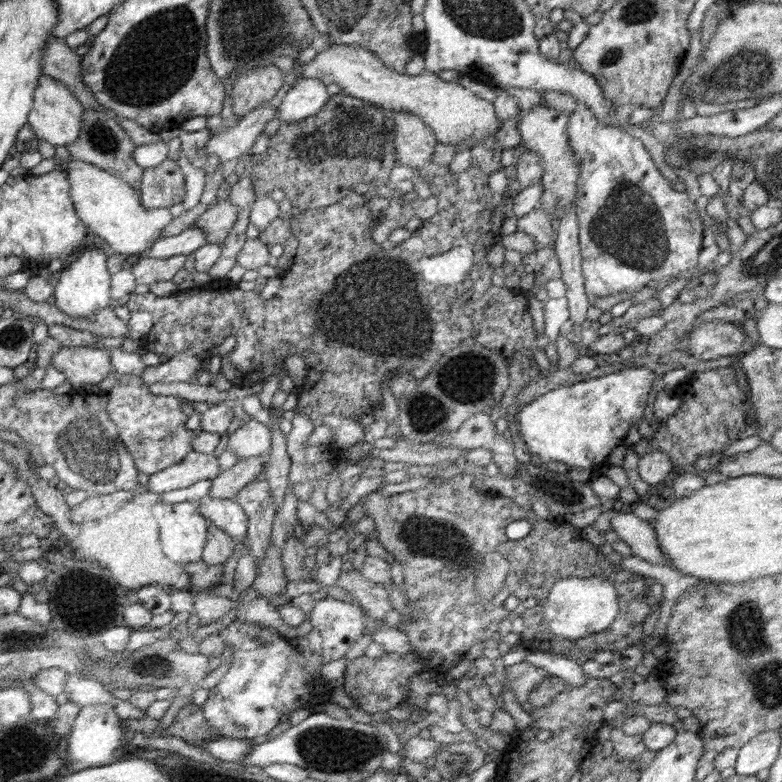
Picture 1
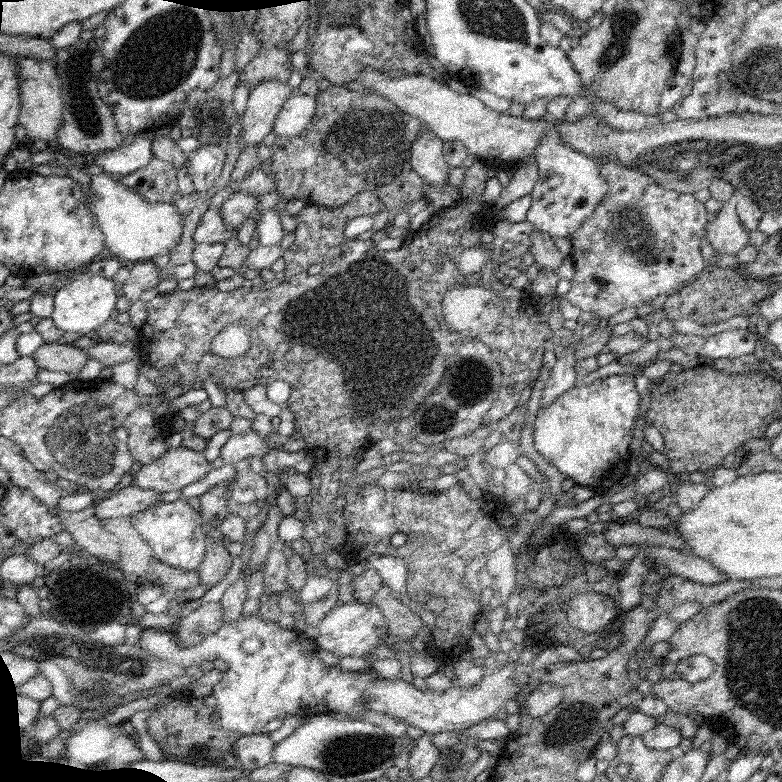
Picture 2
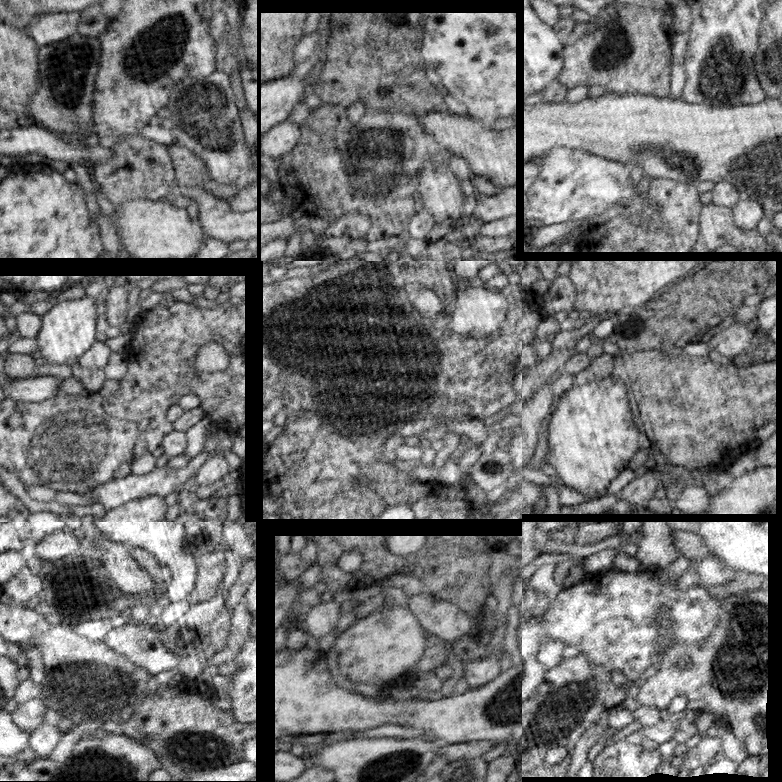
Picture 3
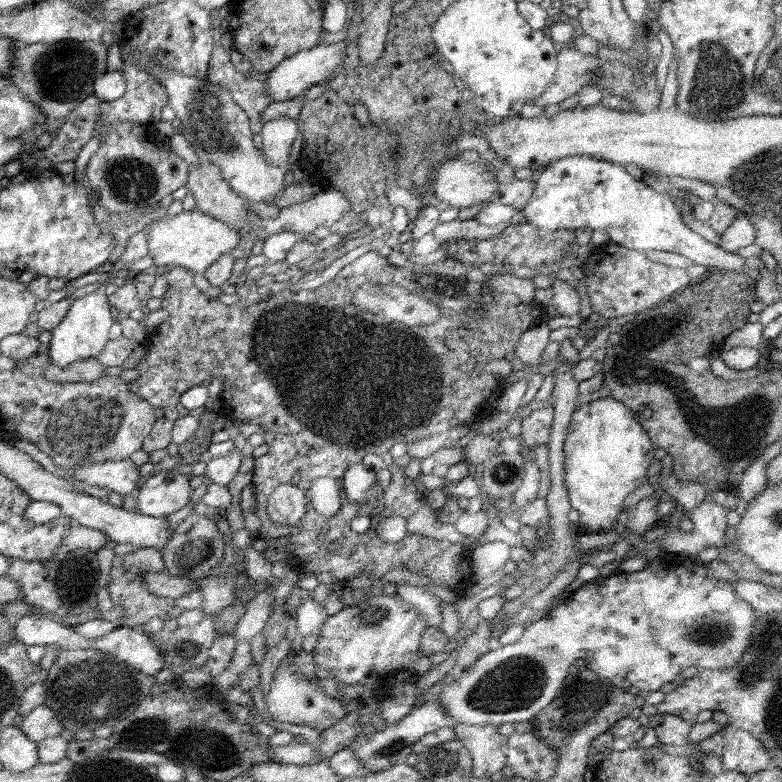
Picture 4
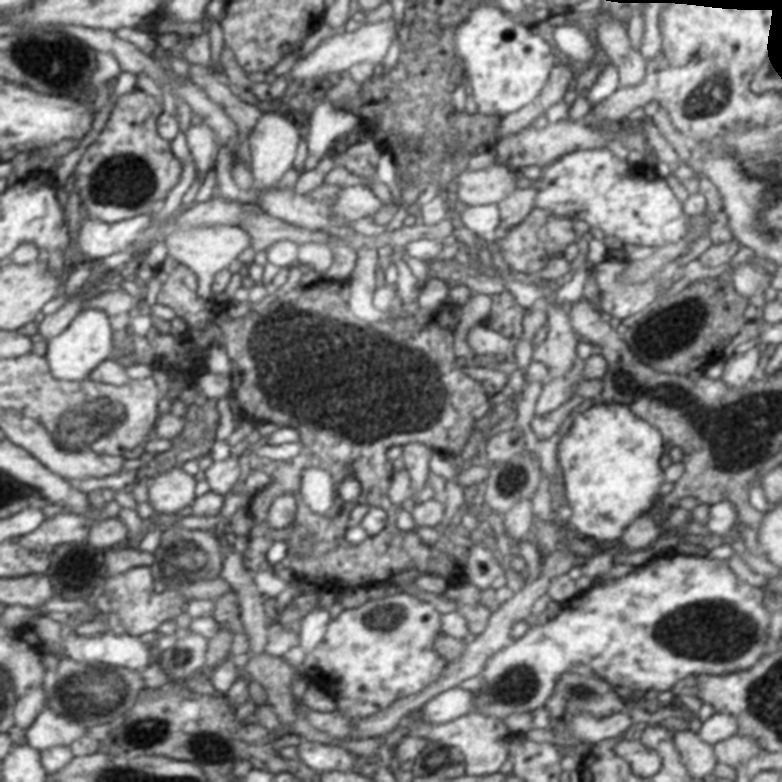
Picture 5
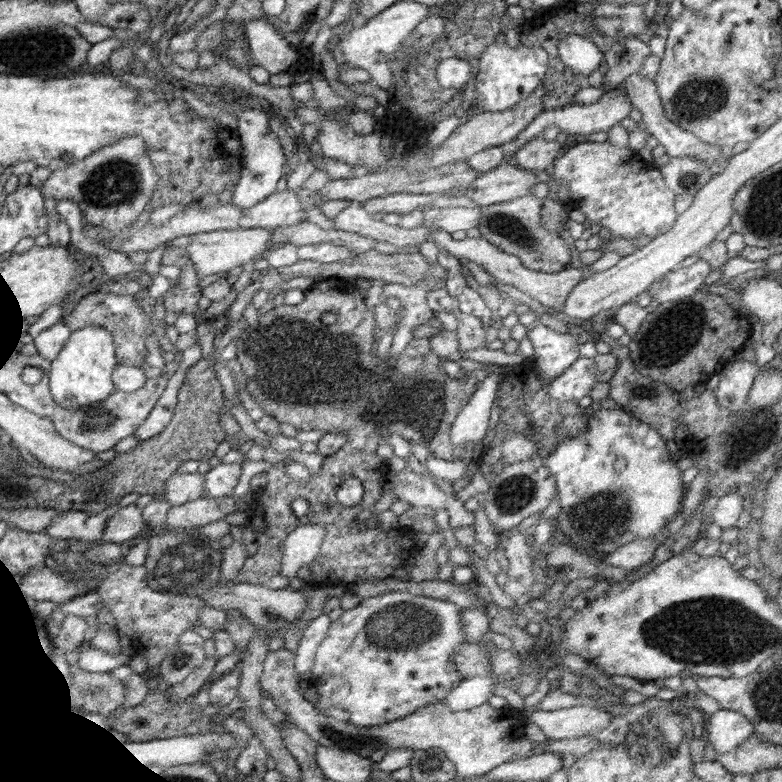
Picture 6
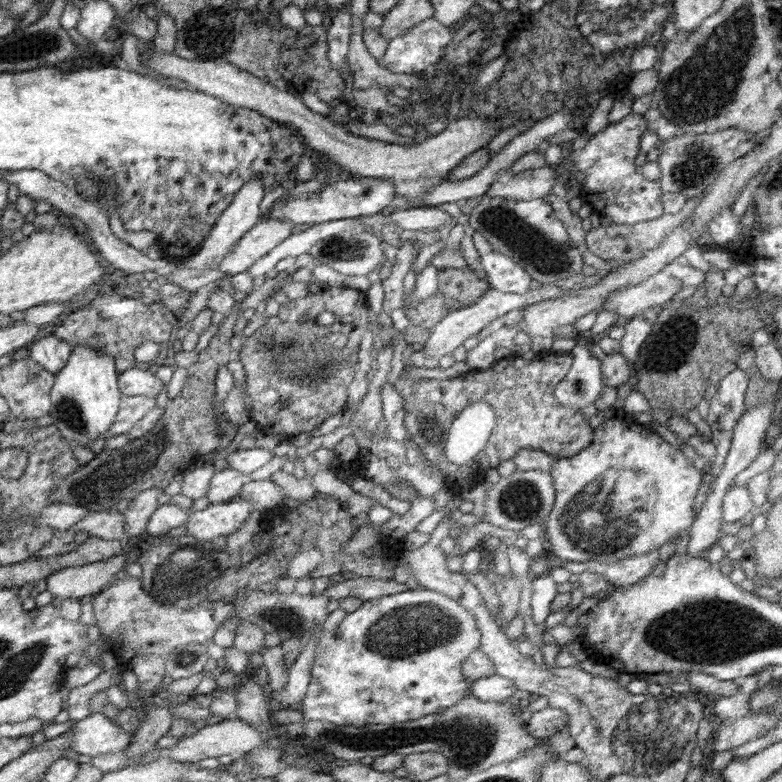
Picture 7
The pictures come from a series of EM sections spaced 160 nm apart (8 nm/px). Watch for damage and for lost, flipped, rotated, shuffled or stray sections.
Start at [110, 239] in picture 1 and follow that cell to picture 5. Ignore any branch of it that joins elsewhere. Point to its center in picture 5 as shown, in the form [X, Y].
[207, 250]

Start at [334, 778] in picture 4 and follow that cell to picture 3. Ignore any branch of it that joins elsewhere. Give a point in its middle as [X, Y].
[233, 775]

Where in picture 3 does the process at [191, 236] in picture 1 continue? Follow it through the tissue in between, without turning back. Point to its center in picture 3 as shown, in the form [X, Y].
[222, 223]

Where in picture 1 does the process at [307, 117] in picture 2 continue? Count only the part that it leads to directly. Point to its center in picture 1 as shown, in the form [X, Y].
[306, 98]

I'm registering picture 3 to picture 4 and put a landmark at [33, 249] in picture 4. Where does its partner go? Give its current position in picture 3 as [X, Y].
[29, 246]

